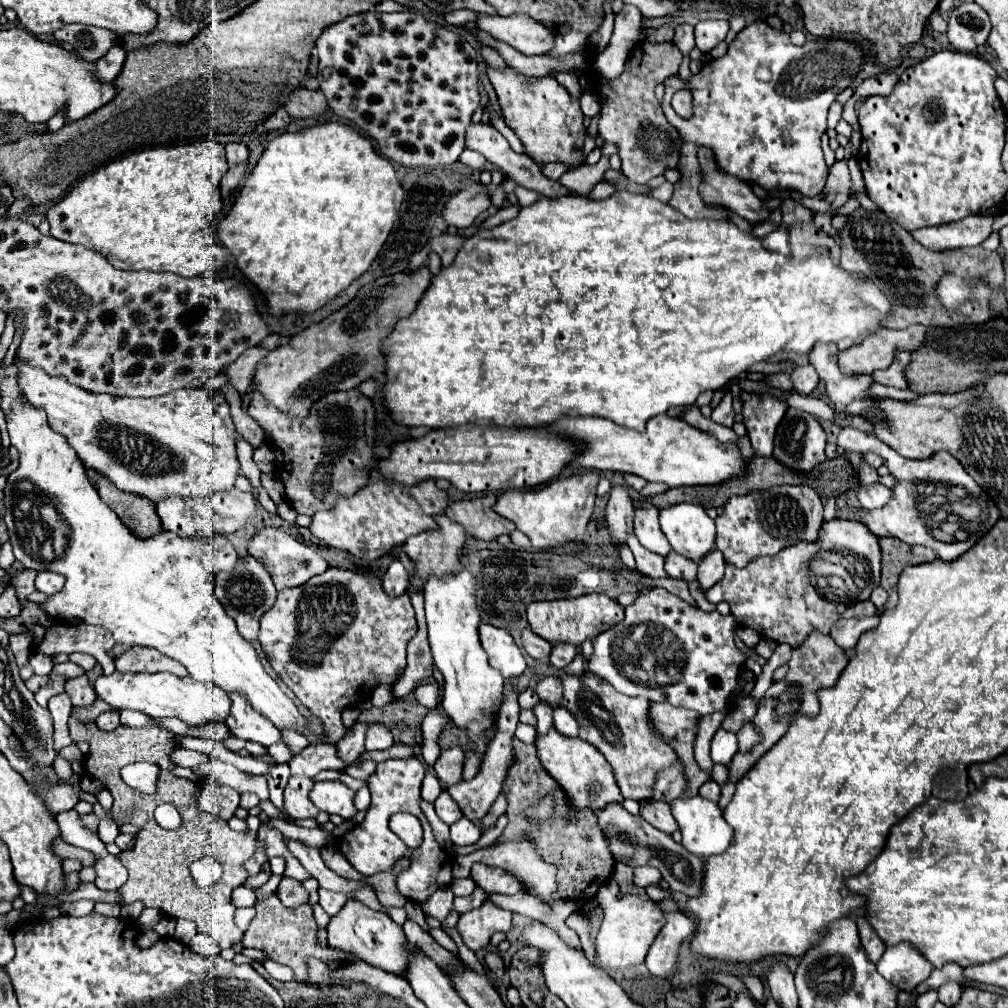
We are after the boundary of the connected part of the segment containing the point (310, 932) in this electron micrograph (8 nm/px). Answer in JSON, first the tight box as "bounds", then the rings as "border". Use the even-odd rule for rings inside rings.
{"bounds":[242,894,354,984],"border":[[[274,894],[266,902],[258,904],[256,908],[258,908],[258,912],[256,912],[248,932],[242,938],[244,946],[262,950],[266,954],[266,960],[274,960],[274,962],[280,962],[280,964],[292,968],[296,982],[310,984],[310,978],[308,978],[308,972],[306,972],[306,956],[314,956],[318,960],[326,960],[328,964],[354,962],[354,958],[350,954],[342,954],[338,948],[330,948],[330,946],[320,946],[318,944],[318,938],[316,938],[318,926],[314,922],[312,908],[308,904],[298,906],[298,908],[286,908],[286,906],[282,906],[278,896]]]}

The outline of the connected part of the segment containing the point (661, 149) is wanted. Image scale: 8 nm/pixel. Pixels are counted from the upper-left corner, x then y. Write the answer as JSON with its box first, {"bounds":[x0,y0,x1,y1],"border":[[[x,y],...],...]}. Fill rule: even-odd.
{"bounds":[598,44,682,184],"border":[[[650,44],[650,48],[634,48],[634,58],[628,58],[624,72],[606,84],[598,86],[602,116],[598,122],[600,134],[618,144],[622,158],[622,172],[636,184],[646,184],[650,178],[660,176],[666,168],[678,166],[680,138],[662,114],[660,102],[654,96],[654,88],[668,76],[678,72],[682,52],[672,44]]]}

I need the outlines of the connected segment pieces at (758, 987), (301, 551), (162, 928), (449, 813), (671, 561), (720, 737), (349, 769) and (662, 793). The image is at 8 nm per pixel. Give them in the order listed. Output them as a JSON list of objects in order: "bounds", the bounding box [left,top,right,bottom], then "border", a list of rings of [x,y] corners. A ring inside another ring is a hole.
[{"bounds":[741,976,765,1003],"border":[[[743,976],[741,980],[747,987],[748,991],[751,995],[761,1003],[765,1003],[765,992],[764,987],[759,978],[755,976]]]},{"bounds":[248,528,328,590],"border":[[[262,528],[258,530],[252,540],[248,542],[248,554],[254,556],[258,562],[262,562],[266,566],[266,570],[270,572],[272,580],[274,580],[274,586],[276,590],[282,590],[282,588],[294,588],[298,584],[304,584],[308,582],[312,576],[316,574],[322,574],[328,564],[326,560],[316,554],[312,548],[308,548],[306,544],[298,542],[296,538],[292,538],[290,534],[286,534],[284,530],[280,528]]]},{"bounds":[154,916,176,938],"border":[[[162,916],[160,922],[154,926],[154,932],[158,932],[162,938],[172,936],[172,934],[174,934],[174,924],[176,924],[176,918],[172,918],[172,916]]]},{"bounds":[434,792,462,826],"border":[[[442,792],[436,802],[434,802],[434,808],[436,808],[436,814],[448,824],[452,826],[454,822],[458,822],[462,818],[462,812],[458,812],[458,806],[454,804],[454,800],[450,800],[450,794],[448,792]]]},{"bounds":[666,552,698,582],"border":[[[670,552],[666,556],[666,572],[670,578],[680,578],[680,580],[692,582],[696,578],[696,568],[698,568],[696,562],[692,562],[676,552]]]},{"bounds":[710,728,738,764],"border":[[[718,728],[718,732],[712,738],[712,748],[710,748],[710,756],[716,764],[728,764],[732,760],[732,756],[738,750],[738,740],[734,732],[728,732],[724,728]]]},{"bounds":[344,760,376,780],"border":[[[366,760],[366,762],[360,762],[360,764],[352,764],[352,766],[346,766],[344,768],[344,772],[348,774],[348,776],[352,776],[352,778],[358,778],[358,780],[366,780],[372,772],[374,772],[374,768],[376,768],[376,762],[372,760]]]},{"bounds":[654,760,686,800],"border":[[[678,760],[674,766],[670,766],[668,770],[660,772],[656,776],[656,784],[654,784],[654,800],[660,798],[678,798],[686,788],[686,780],[684,780],[684,764]]]}]

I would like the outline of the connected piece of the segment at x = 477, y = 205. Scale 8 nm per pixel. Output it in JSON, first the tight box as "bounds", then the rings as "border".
{"bounds":[444,182,492,228],"border":[[[474,182],[470,186],[464,186],[458,194],[450,198],[450,202],[444,208],[444,220],[448,226],[468,228],[490,206],[492,202],[490,202],[488,188],[480,182]]]}

